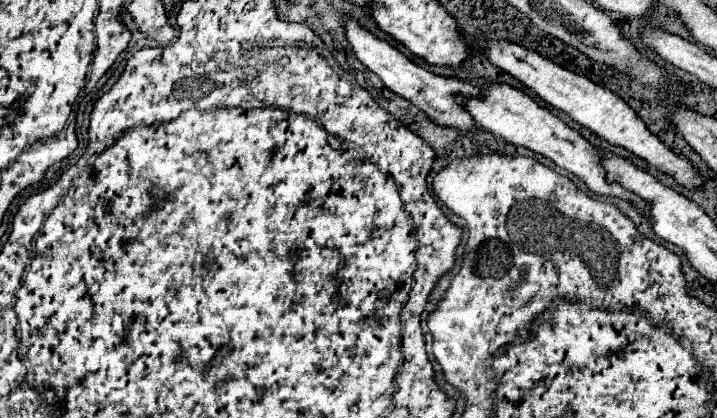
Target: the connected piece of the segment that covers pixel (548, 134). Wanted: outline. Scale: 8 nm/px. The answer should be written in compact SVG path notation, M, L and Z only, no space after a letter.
M506 83L484 85L482 93L484 93L484 99L470 99L466 109L472 113L472 117L484 131L498 135L512 145L520 145L534 153L542 153L542 157L554 161L558 167L562 167L562 169L570 171L572 175L576 175L578 179L582 179L590 191L594 191L598 195L606 195L606 197L624 199L624 201L632 203L640 215L644 215L644 217L650 215L648 201L644 201L642 197L624 189L620 183L608 181L608 173L600 163L602 161L600 151L594 145L590 145L576 129L568 127L564 121L554 117L548 109L536 105L536 101L532 101L526 93L514 89Z

